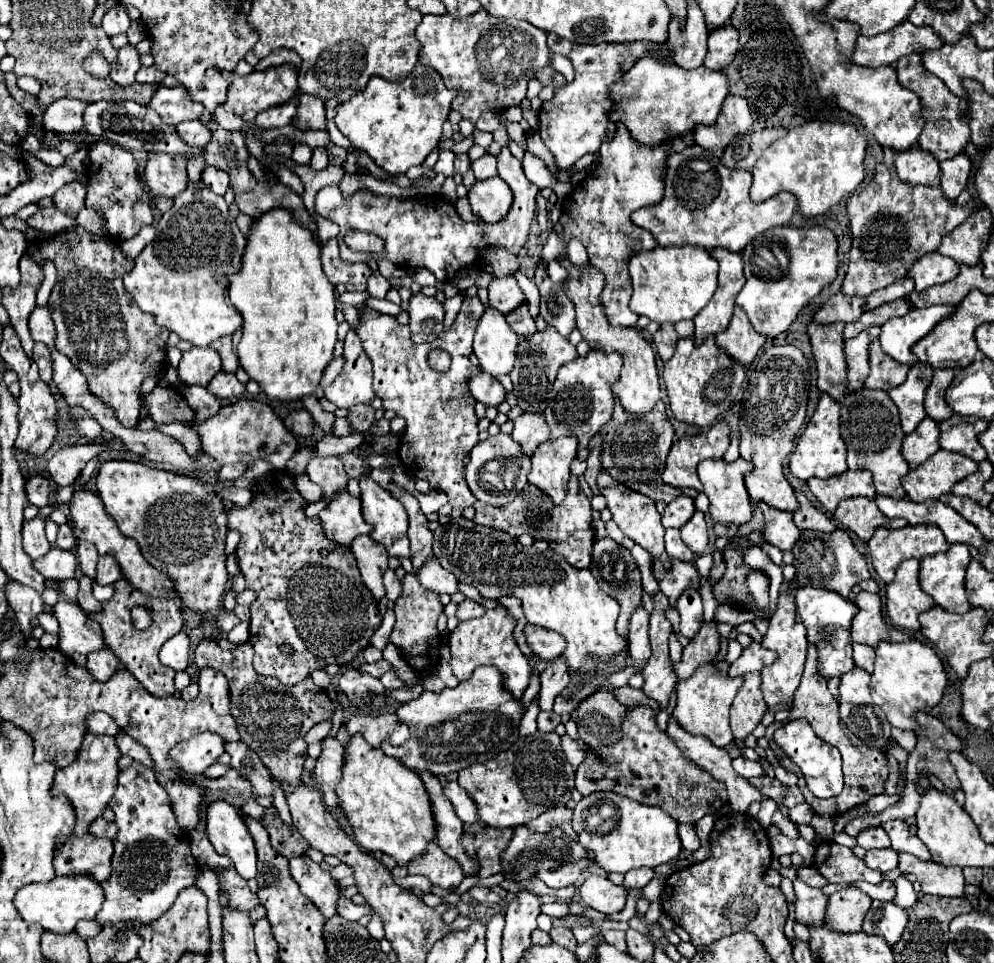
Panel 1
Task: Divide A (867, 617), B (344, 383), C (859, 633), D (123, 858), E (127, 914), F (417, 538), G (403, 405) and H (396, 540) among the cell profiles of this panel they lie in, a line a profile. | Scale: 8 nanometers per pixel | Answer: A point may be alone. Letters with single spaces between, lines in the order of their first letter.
A C
B
D E
F
G
H

